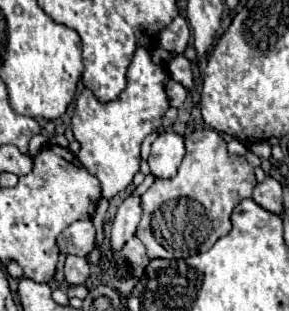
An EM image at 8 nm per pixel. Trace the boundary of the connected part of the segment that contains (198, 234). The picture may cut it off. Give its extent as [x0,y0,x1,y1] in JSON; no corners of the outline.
[137,129,255,259]

